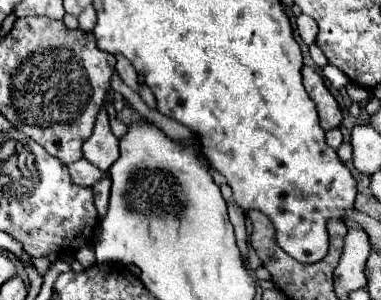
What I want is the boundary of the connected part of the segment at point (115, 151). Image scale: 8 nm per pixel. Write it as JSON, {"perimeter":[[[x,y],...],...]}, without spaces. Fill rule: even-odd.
{"perimeter":[[[112,90],[108,92],[104,106],[98,114],[96,120],[96,128],[92,138],[82,146],[82,154],[86,156],[88,162],[92,162],[94,166],[98,166],[102,172],[106,172],[120,156],[120,148],[118,148],[118,138],[112,134],[110,130],[110,122],[108,122],[108,104],[112,102]]]}

